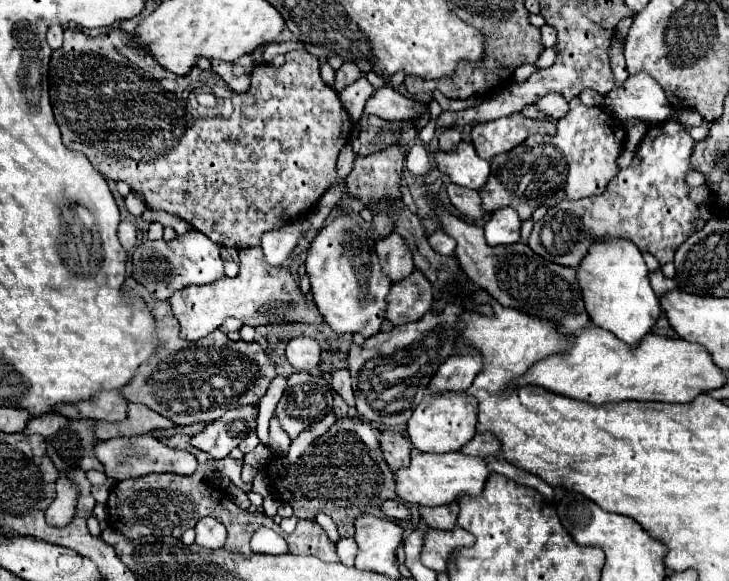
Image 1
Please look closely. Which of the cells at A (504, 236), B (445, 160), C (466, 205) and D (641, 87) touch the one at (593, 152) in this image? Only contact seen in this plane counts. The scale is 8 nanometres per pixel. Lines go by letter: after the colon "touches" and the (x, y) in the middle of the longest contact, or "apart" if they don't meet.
A: touches (509, 207)
B: touches (488, 176)
C: touches (482, 203)
D: touches (611, 113)

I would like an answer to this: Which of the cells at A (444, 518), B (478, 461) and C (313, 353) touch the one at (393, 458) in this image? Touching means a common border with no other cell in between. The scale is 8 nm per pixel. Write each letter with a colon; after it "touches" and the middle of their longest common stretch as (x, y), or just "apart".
A: apart
B: touches (408, 465)
C: apart

